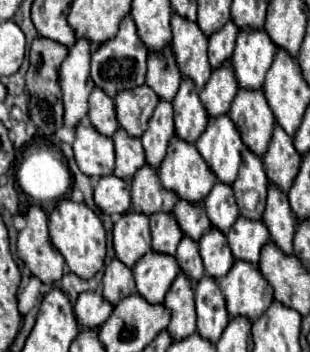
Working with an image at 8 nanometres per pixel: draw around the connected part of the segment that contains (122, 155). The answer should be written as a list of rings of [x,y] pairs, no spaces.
[[[122,127],[116,129],[116,133],[112,135],[114,147],[116,147],[116,169],[114,175],[122,177],[122,179],[130,179],[144,163],[144,147],[140,143],[138,137],[128,135]]]

